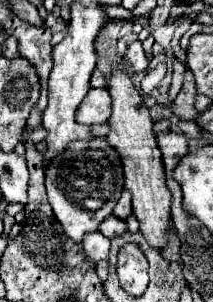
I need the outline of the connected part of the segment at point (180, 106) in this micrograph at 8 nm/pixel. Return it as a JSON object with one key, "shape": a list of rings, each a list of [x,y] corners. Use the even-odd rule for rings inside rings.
{"shape":[[[189,70],[183,72],[183,88],[179,90],[177,98],[171,104],[171,112],[179,120],[195,120],[197,110],[195,110],[195,80]]]}

